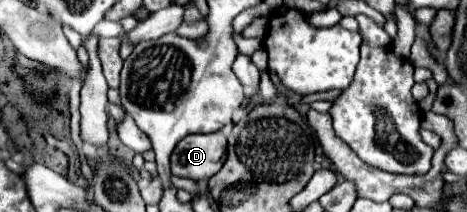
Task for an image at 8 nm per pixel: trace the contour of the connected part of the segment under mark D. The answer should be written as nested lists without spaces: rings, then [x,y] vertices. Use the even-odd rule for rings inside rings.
[[[216,131],[208,135],[186,135],[170,155],[172,175],[202,181],[220,171],[226,159],[226,137]]]

